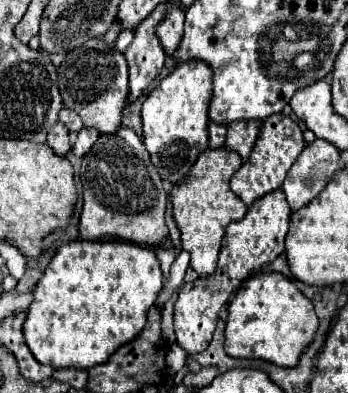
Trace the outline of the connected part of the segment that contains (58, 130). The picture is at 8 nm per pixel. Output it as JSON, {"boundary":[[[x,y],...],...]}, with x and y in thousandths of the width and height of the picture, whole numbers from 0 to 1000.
{"boundary":[[[161,310],[149,321],[149,331],[138,336],[138,356],[132,366],[167,392],[167,397],[190,397],[190,387],[201,382],[201,366],[195,366],[195,326],[178,316],[178,310]]]}

